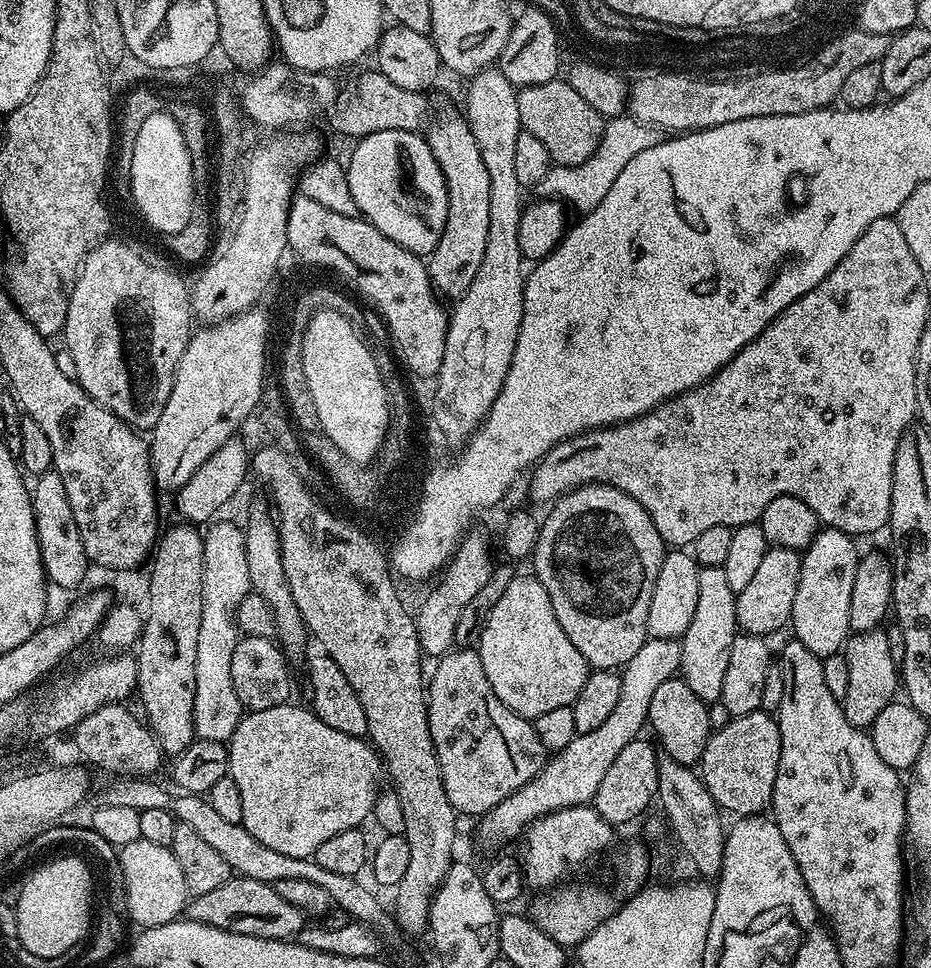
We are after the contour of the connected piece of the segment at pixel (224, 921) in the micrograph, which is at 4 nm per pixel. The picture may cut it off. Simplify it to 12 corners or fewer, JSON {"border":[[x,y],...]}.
{"border":[[238,875],[192,896],[186,916],[218,930],[291,941],[304,912]]}

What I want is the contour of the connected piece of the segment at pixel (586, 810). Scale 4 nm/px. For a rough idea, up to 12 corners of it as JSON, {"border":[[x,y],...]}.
{"border":[[593,806],[528,825],[529,889],[548,890],[612,842]]}

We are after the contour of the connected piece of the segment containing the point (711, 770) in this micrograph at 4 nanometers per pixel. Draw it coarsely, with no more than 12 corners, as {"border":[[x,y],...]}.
{"border":[[773,713],[733,716],[698,765],[714,802],[759,816],[778,778]]}

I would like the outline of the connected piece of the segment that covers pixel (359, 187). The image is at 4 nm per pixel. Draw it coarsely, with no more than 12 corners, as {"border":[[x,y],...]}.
{"border":[[420,132],[359,137],[346,171],[357,213],[432,252],[448,195]]}

